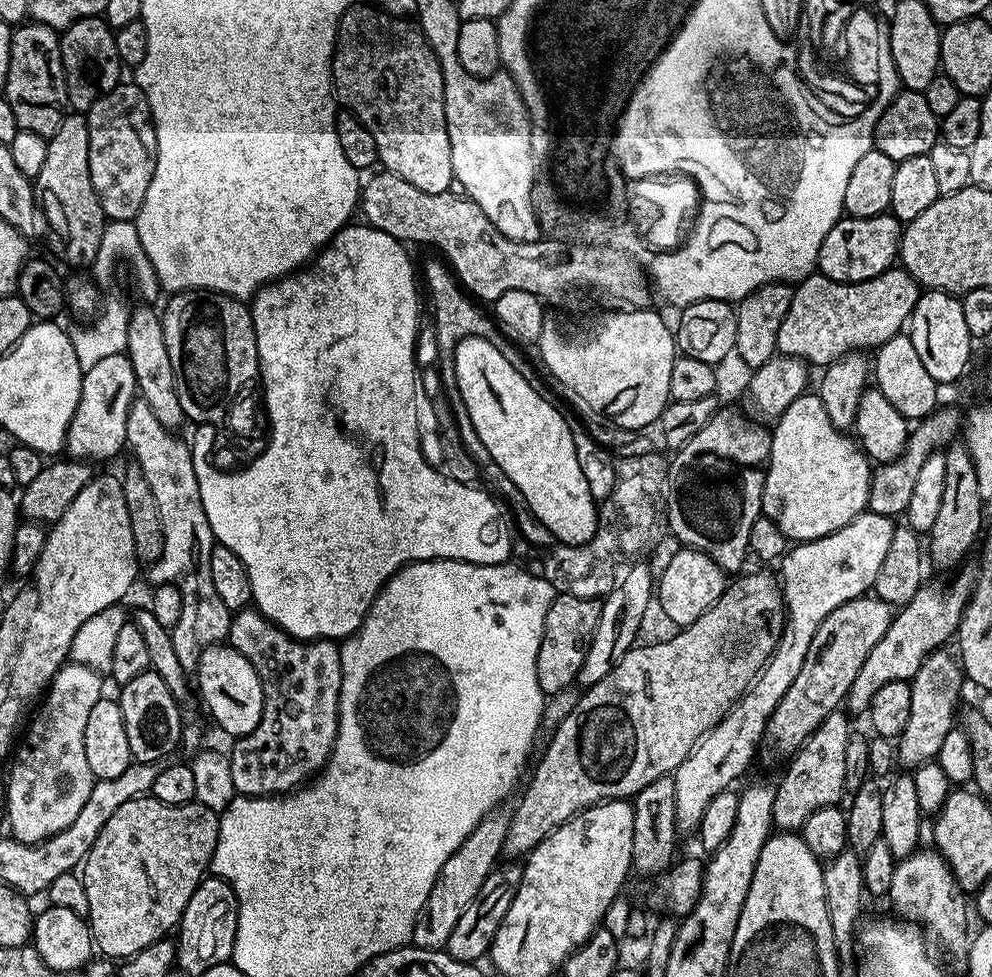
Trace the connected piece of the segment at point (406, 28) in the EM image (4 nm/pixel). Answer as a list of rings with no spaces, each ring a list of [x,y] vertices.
[[[353,3],[351,8],[345,10],[340,25],[336,27],[336,51],[332,57],[332,87],[337,101],[347,111],[353,112],[362,122],[362,126],[366,126],[366,130],[370,130],[370,134],[374,138],[374,146],[378,146],[379,163],[387,171],[394,173],[395,176],[406,182],[410,182],[410,186],[418,186],[418,190],[422,190],[426,194],[442,194],[448,191],[453,174],[450,162],[450,134],[446,130],[446,114],[444,113],[444,79],[434,50],[428,45],[428,39],[420,33],[420,29],[415,23],[393,16],[376,6],[371,8],[368,4]]]

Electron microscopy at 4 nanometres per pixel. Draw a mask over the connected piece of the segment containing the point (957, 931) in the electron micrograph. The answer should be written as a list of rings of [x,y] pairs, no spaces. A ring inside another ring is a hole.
[[[917,850],[904,860],[899,861],[894,870],[894,885],[900,888],[900,897],[896,900],[897,917],[903,918],[905,921],[919,924],[921,929],[933,941],[937,940],[954,959],[963,961],[967,957],[970,947],[970,931],[968,932],[968,910],[970,914],[970,904],[966,901],[966,893],[960,889],[958,882],[954,878],[954,874],[950,870],[950,866],[940,856],[939,852],[929,850]]]

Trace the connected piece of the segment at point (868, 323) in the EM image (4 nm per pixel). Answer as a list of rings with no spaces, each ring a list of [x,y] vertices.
[[[903,266],[887,268],[882,274],[857,284],[843,284],[819,274],[809,274],[795,285],[790,310],[786,310],[782,326],[778,326],[777,353],[781,356],[796,356],[812,366],[827,366],[852,352],[875,350],[885,344],[891,336],[901,335],[903,328],[900,327],[903,324],[905,327],[911,321],[912,311],[921,291],[921,285],[916,283]]]

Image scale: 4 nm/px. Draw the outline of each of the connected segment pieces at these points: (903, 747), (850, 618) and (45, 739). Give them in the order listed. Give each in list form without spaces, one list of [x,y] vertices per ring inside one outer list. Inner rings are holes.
[[[937,650],[931,652],[922,662],[918,674],[910,681],[912,685],[912,694],[910,698],[910,719],[906,722],[906,730],[898,737],[898,743],[895,745],[896,755],[901,765],[905,764],[905,769],[915,770],[922,764],[935,761],[938,750],[942,750],[942,742],[946,734],[957,723],[958,708],[956,712],[956,703],[960,700],[960,687],[966,684],[964,669],[960,666],[960,661],[955,655],[952,656],[948,650]]]
[[[865,594],[850,602],[842,602],[838,610],[830,610],[830,614],[826,614],[822,626],[818,626],[810,642],[810,650],[806,650],[806,659],[802,661],[802,670],[798,670],[798,678],[790,682],[790,690],[782,694],[782,702],[778,702],[766,726],[762,747],[758,752],[761,761],[783,761],[795,756],[812,732],[826,722],[829,714],[847,701],[850,686],[854,686],[854,678],[858,678],[858,670],[862,670],[862,662],[866,662],[866,657],[881,640],[882,634],[886,634],[893,615],[893,605],[875,594]]]
[[[65,663],[58,670],[56,677],[48,685],[46,695],[39,705],[40,713],[31,717],[14,755],[11,757],[12,769],[8,772],[8,828],[13,840],[24,844],[37,844],[70,826],[82,806],[86,806],[86,798],[90,798],[90,790],[94,777],[89,764],[86,763],[86,722],[90,718],[90,710],[94,702],[105,695],[101,673],[81,664]]]

